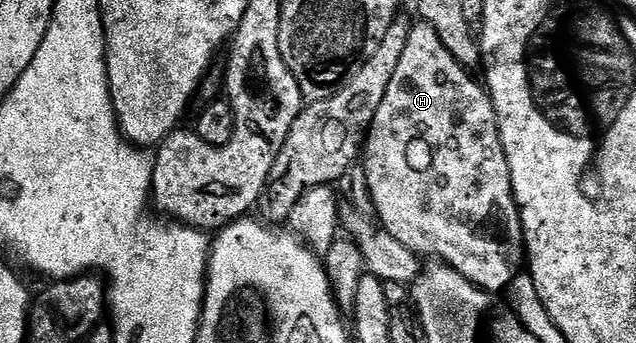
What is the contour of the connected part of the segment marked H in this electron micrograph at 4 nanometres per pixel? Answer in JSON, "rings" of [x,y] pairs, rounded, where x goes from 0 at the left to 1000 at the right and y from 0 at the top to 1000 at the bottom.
{"rings":[[[664,61],[654,64],[643,96],[643,120],[637,120],[637,155],[631,155],[631,178],[624,178],[624,204],[618,210],[618,236],[612,236],[612,262],[605,271],[605,294],[599,294],[599,318],[593,318],[593,341],[586,341],[583,379],[574,408],[574,461],[569,466],[574,504],[579,510],[580,563],[585,569],[586,598],[591,601],[591,630],[604,673],[608,673],[631,714],[637,714],[660,749],[676,749],[679,758],[701,767],[725,808],[731,808],[747,837],[759,848],[785,854],[785,845],[802,840],[811,802],[818,799],[819,770],[825,755],[822,717],[822,659],[816,641],[816,612],[807,574],[800,481],[794,458],[794,434],[788,423],[785,367],[778,321],[772,303],[772,283],[758,251],[747,245],[739,204],[726,195],[693,131],[693,108],[687,108],[684,87]]]}

